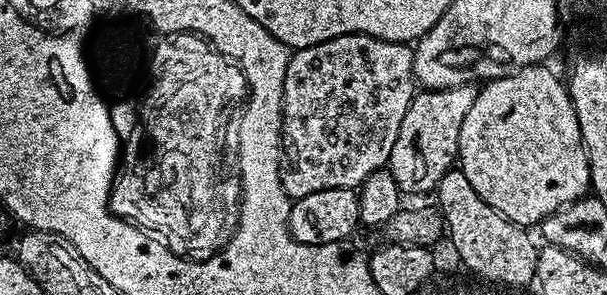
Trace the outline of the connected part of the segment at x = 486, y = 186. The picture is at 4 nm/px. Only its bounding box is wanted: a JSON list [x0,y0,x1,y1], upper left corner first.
[459,64,591,228]

